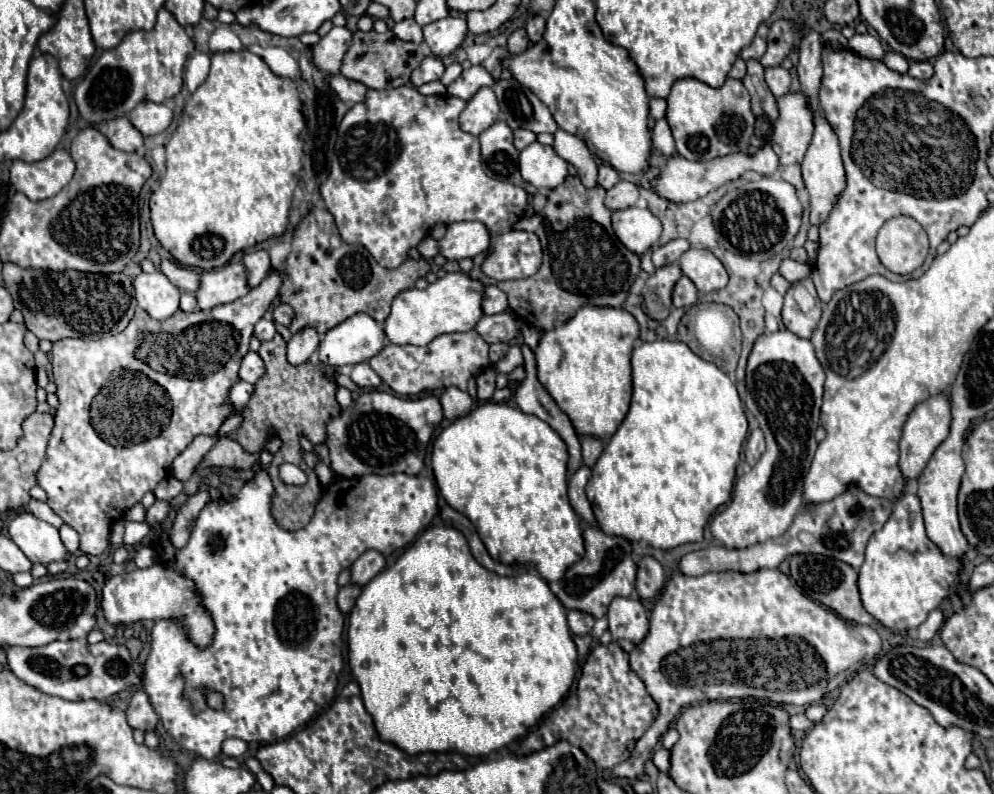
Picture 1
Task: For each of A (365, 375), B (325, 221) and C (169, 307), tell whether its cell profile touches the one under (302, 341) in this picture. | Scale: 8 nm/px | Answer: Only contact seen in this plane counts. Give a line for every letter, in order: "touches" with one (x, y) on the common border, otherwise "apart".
A: apart
B: touches (312, 328)
C: apart

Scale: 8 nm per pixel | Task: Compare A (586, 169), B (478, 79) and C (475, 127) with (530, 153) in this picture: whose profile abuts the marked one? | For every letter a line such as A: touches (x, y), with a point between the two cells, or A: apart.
A: touches (558, 155)
B: apart
C: apart

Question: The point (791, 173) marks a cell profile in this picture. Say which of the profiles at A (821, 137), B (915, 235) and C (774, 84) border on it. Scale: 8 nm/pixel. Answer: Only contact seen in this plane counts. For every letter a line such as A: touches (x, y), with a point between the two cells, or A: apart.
A: touches (807, 149)
B: apart
C: touches (783, 94)

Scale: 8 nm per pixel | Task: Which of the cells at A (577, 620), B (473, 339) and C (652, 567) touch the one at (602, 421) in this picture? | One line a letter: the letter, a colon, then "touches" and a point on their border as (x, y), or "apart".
A: apart
B: apart
C: apart

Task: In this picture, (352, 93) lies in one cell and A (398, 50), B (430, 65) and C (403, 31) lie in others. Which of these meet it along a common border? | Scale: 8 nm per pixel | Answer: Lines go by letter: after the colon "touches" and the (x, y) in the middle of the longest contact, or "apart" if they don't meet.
A: touches (354, 80)
B: apart
C: apart

